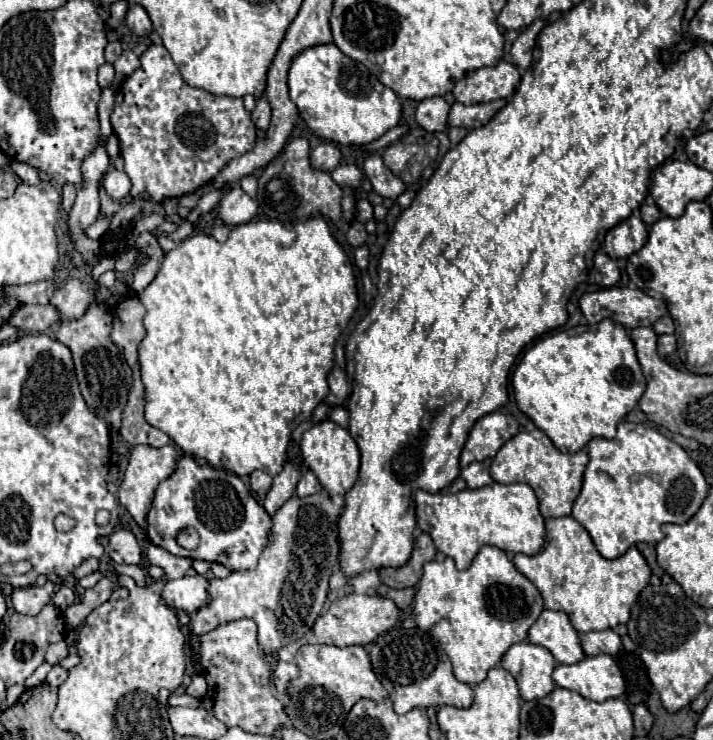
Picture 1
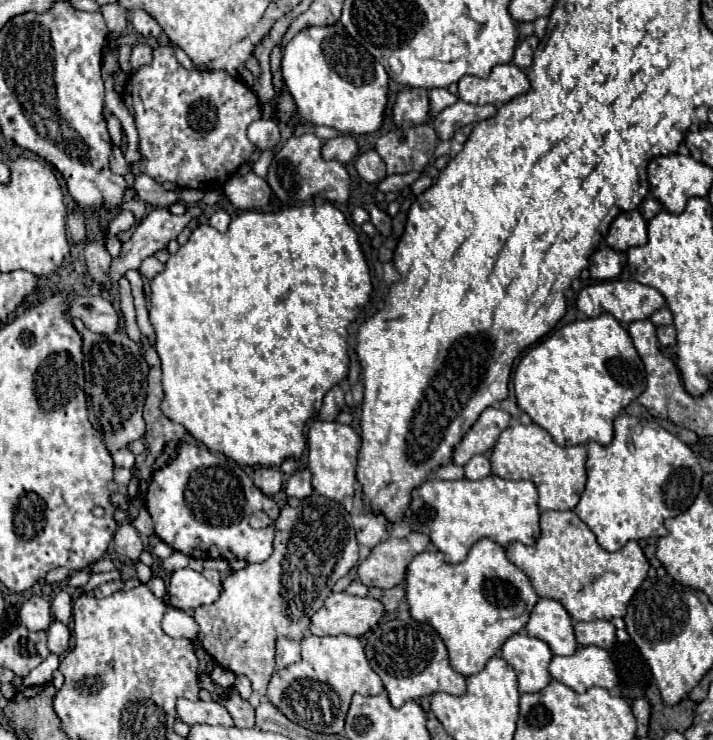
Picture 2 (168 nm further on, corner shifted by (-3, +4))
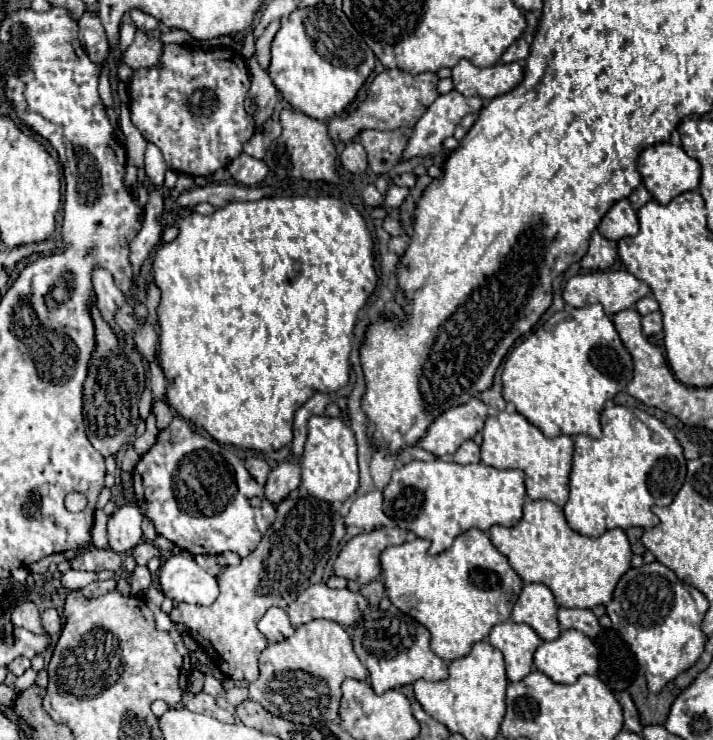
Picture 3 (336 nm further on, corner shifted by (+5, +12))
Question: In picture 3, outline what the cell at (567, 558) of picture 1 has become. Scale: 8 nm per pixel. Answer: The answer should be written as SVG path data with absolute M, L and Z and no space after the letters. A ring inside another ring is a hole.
M526 500L524 518L512 526L492 526L492 544L502 552L524 584L544 584L556 596L562 608L594 608L612 600L612 592L632 566L632 550L624 530L608 530L598 540L574 532L560 506L550 500Z

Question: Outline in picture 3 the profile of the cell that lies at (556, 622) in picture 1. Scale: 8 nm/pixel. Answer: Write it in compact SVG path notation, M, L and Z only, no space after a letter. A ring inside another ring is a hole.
M526 584L512 610L512 620L532 626L542 640L556 640L560 636L556 612L554 594L544 584Z

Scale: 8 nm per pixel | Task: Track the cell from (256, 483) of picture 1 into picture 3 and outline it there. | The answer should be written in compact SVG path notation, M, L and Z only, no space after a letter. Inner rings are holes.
M248 458L248 460L246 460L246 468L248 468L248 472L256 478L256 482L262 484L262 486L266 484L268 472L272 470L272 468L268 466L268 462L262 460L262 458Z

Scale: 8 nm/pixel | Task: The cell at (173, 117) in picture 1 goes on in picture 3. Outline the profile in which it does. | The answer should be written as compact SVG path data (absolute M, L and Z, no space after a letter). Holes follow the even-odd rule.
M164 44L160 64L154 68L138 68L128 82L130 116L132 124L140 130L146 142L154 142L162 154L168 170L188 176L212 176L216 170L226 168L236 156L242 154L244 144L254 134L254 120L244 110L244 98L250 90L250 76L246 60L232 48L186 48L180 44Z

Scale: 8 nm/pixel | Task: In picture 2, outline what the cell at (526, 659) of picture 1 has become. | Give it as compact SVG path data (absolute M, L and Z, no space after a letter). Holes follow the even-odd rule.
M518 632L502 644L500 656L516 670L518 690L522 694L540 692L550 682L548 664L552 660L552 652L544 640Z

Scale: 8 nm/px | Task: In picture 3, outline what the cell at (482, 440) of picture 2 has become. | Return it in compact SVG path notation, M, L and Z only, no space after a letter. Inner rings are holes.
M472 398L464 406L454 406L434 420L418 446L438 458L450 458L464 440L472 440L484 428L486 418L488 406L480 398Z

